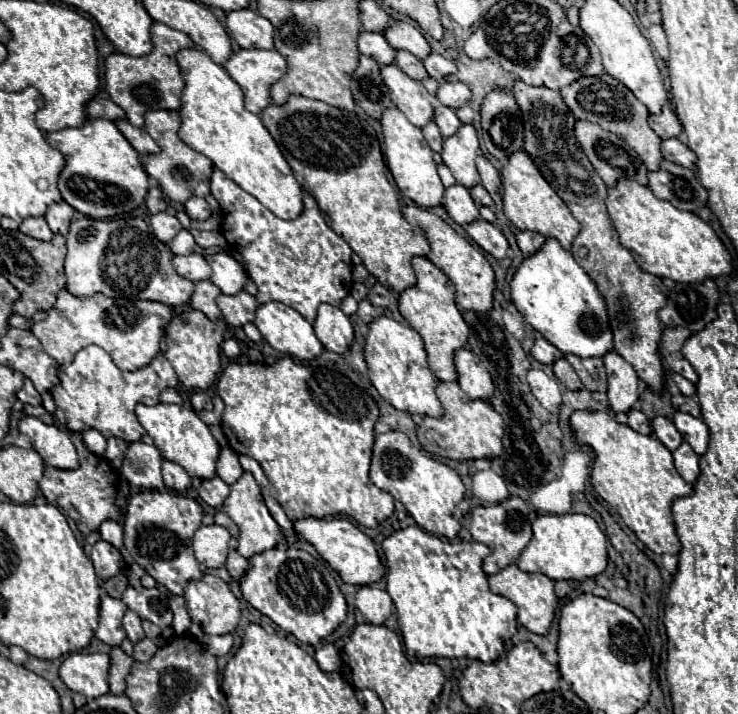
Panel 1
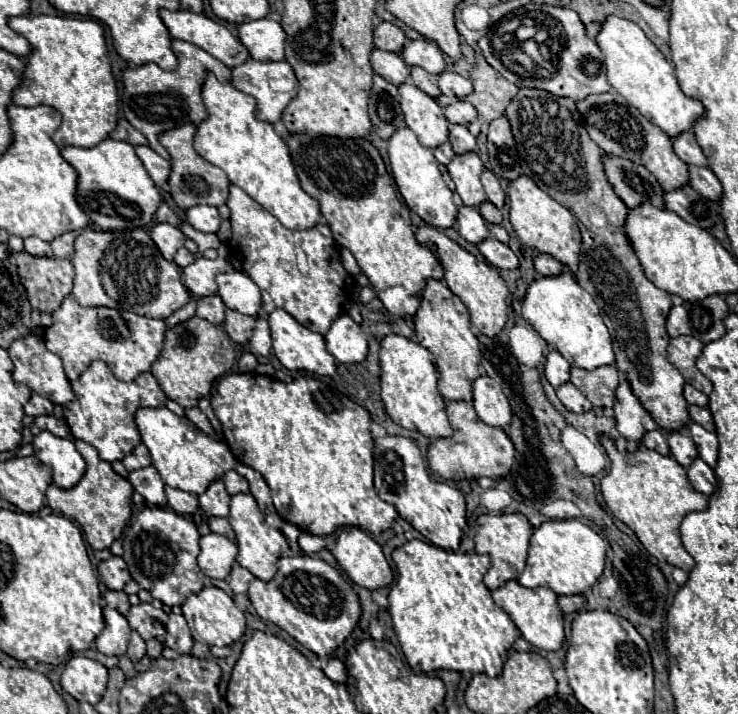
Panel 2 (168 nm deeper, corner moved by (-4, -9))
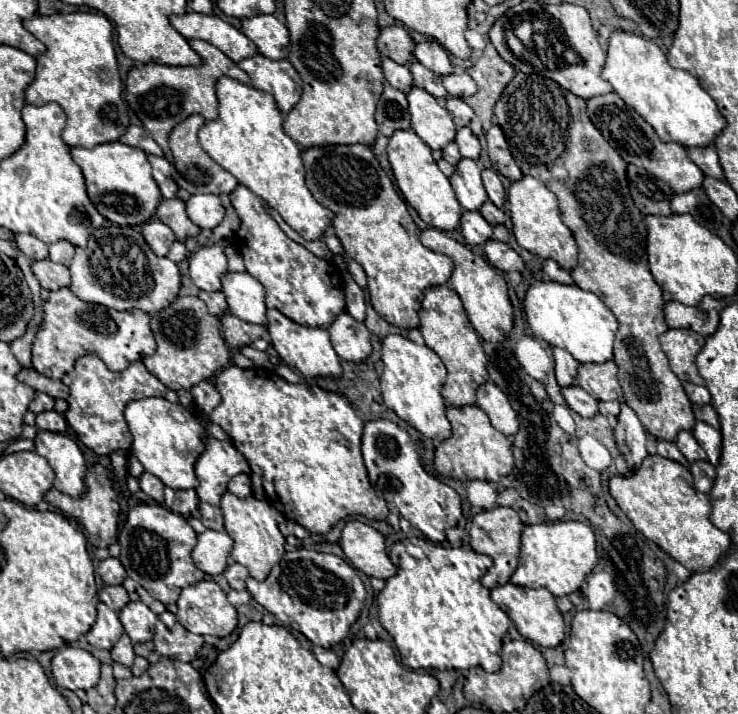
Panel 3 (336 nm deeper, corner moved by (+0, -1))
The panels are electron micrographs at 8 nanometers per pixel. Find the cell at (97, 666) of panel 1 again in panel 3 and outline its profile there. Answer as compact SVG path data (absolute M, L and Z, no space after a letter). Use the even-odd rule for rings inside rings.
M62 647L52 657L54 683L62 689L90 689L100 679L100 661L80 647Z

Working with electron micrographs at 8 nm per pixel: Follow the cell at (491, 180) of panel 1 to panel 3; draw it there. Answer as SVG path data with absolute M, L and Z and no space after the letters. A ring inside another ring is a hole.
M484 169L482 171L482 181L484 181L484 187L486 187L486 193L490 197L490 201L496 205L496 207L504 207L506 203L506 191L502 187L502 181L500 181L500 175L494 171L494 169Z

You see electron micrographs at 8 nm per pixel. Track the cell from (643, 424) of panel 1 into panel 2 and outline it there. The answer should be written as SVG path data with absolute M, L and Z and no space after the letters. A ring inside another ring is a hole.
M646 431L644 437L642 437L642 445L646 445L648 449L658 451L658 453L662 453L662 455L670 455L666 437L664 437L660 431Z

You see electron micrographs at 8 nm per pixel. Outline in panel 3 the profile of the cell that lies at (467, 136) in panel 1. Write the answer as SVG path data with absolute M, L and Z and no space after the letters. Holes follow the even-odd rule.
M462 159L456 165L454 175L450 177L452 189L456 193L458 203L466 211L478 211L482 203L486 201L486 189L482 187L482 169L476 161L472 159Z

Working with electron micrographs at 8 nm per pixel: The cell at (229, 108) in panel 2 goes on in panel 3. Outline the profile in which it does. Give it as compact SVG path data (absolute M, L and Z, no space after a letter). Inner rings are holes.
M234 79L218 81L218 119L206 121L198 133L200 147L232 173L240 185L264 199L280 217L306 241L322 239L332 225L334 215L322 207L306 187L306 169L300 147L282 129L282 111L270 93L262 93L252 85Z

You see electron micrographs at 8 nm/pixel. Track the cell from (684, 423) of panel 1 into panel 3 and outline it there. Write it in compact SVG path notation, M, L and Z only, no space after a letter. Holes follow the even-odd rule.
M698 421L692 433L694 433L696 441L700 443L700 447L708 453L710 463L716 467L718 459L720 459L720 451L722 451L722 435L720 435L720 431L706 425L706 423L702 423L702 421Z

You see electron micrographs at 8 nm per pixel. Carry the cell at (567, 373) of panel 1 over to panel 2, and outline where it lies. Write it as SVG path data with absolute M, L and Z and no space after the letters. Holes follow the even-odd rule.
M570 381L568 383L562 383L560 387L556 387L556 395L558 399L566 405L566 409L574 411L574 413L582 413L582 411L588 411L592 409L592 403L582 395L582 391L572 385Z

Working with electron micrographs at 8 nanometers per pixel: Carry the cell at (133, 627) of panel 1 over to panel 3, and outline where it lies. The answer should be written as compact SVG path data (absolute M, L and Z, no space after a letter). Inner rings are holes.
M122 635L120 641L112 647L110 653L112 653L112 661L116 661L120 665L126 665L126 667L132 667L134 651L132 651L132 643L130 643L128 635Z

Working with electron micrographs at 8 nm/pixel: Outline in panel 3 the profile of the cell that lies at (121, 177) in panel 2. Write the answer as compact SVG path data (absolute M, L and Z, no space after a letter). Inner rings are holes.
M116 141L102 143L92 149L72 147L70 153L84 173L88 197L108 221L118 225L140 225L154 217L162 193L158 191L158 185L152 177L152 167L148 163L148 157L144 157L144 151Z

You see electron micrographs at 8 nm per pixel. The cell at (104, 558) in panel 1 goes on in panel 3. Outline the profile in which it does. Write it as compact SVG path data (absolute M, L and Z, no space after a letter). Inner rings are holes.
M114 557L100 561L98 573L106 585L122 585L126 579L126 571L124 571L120 559L114 559Z

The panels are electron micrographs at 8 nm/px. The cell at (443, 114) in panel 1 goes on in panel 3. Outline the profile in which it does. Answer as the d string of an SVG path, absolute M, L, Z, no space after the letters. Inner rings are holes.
M470 127L458 129L458 133L456 133L456 143L458 143L458 147L460 147L462 157L468 157L468 159L478 161L478 157L480 157L480 143L478 143L478 137L470 131Z

